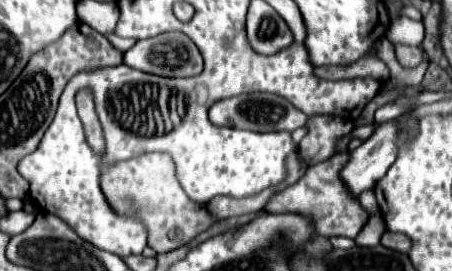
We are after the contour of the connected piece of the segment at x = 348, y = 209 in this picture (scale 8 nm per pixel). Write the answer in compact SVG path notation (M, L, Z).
M334 154L332 158L308 166L306 174L292 186L284 188L282 192L274 194L268 204L264 206L266 212L300 212L316 224L316 232L320 236L332 238L332 236L346 236L346 238L356 238L360 230L367 223L369 214L358 204L358 200L348 198L348 190L344 184L340 184L340 166L348 162L348 154Z

